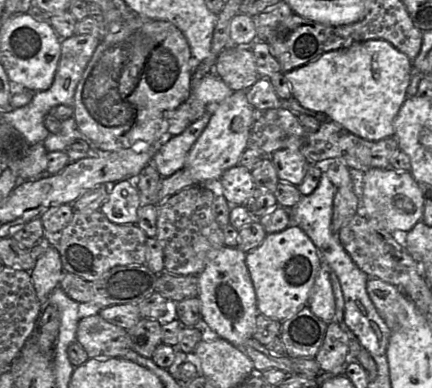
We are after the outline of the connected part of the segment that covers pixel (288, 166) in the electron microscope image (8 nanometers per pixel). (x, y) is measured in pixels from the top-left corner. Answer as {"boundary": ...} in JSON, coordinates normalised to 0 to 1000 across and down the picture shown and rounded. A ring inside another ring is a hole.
{"boundary":[[[676,384],[641,387],[625,399],[648,466],[683,479],[699,472],[718,418],[692,392]]]}

